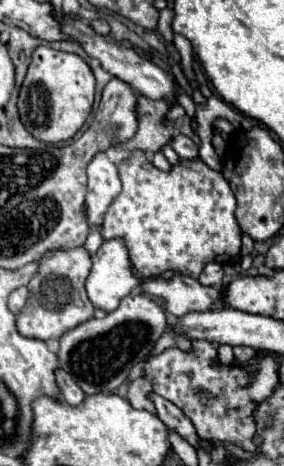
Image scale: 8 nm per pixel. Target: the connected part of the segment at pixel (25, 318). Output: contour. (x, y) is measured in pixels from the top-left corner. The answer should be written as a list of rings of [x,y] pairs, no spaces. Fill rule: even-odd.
[[[85,248],[53,250],[39,260],[39,272],[29,282],[29,298],[25,308],[17,314],[17,332],[27,338],[49,340],[61,338],[61,332],[69,332],[77,324],[89,320],[95,312],[85,294],[85,278],[91,272],[91,256]]]

